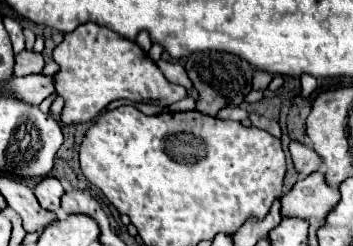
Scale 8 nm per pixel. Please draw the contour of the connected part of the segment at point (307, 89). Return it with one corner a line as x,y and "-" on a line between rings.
303,74
300,78
301,81
301,96
309,97
317,90
317,81
311,75

